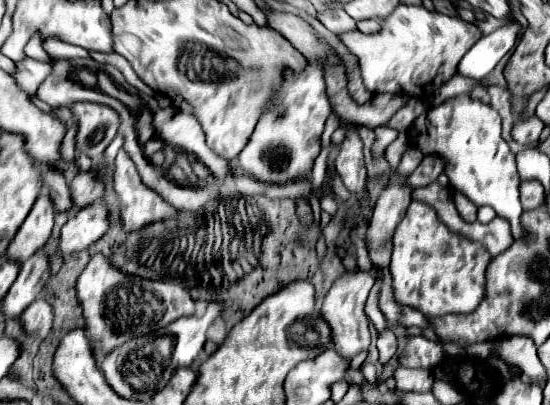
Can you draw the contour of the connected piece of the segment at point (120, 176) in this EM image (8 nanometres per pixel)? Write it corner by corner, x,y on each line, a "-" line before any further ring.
121,148
115,160
115,174
113,174
113,188
119,200
119,218
121,218
121,228
125,232
137,232
139,228
145,228
147,224
159,222
159,220
175,220
175,206
167,204
157,192
151,192
151,188
147,188
137,170
135,164
131,164
131,158
127,156
127,150

